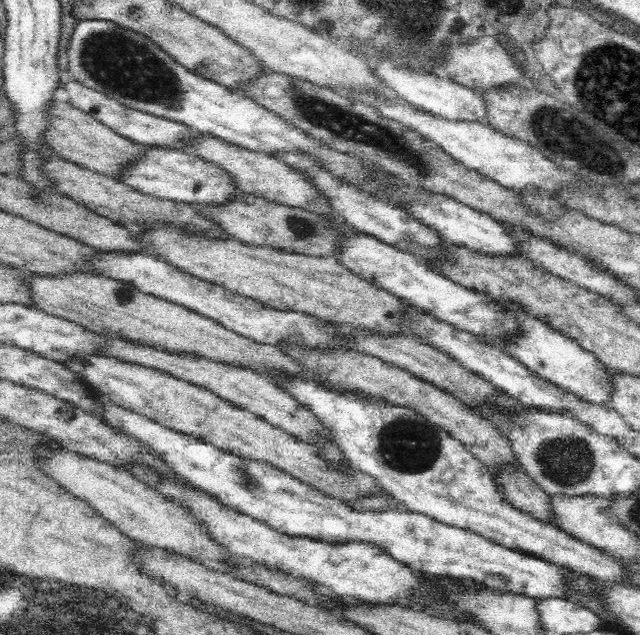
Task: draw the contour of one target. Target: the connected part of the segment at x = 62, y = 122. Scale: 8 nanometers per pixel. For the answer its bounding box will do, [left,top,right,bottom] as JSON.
[45,88,143,176]

